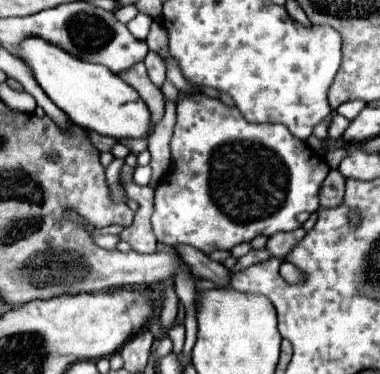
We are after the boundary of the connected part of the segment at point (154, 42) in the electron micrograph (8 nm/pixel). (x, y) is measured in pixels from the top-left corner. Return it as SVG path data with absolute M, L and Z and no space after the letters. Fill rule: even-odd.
M153 21L151 31L145 39L145 43L149 45L149 51L157 53L163 61L169 57L169 47L167 47L167 31L161 27L159 21Z

